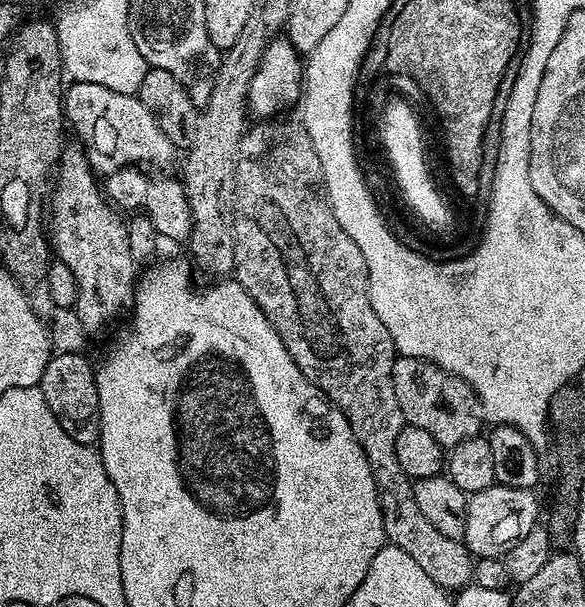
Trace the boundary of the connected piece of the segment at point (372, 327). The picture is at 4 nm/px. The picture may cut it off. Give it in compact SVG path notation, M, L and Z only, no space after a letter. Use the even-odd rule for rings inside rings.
M266 119L261 123L254 123L258 125L251 124L247 128L246 134L242 136L242 150L238 156L238 166L236 167L236 195L234 196L236 255L234 256L233 276L242 284L244 291L248 291L248 295L252 295L252 299L260 307L260 311L264 311L268 323L272 323L276 335L280 335L284 347L288 347L288 355L292 355L294 362L302 369L302 374L321 393L326 394L326 398L332 401L334 406L342 412L344 419L348 419L348 423L368 459L368 467L372 471L372 479L376 483L387 542L400 547L400 551L408 551L408 555L412 555L412 559L416 559L417 565L426 572L428 579L432 579L432 583L436 583L441 589L447 591L465 589L474 579L475 558L462 541L448 539L448 535L440 535L440 531L436 531L436 527L432 527L432 523L428 523L428 519L424 519L420 506L416 503L412 478L404 475L404 470L400 468L400 462L396 459L396 435L400 435L404 424L400 403L396 399L394 384L392 383L392 363L396 356L396 350L392 343L392 335L388 335L388 327L384 327L384 323L380 323L380 315L376 315L376 311L372 311L370 291L366 284L368 267L364 263L364 254L361 253L360 247L356 247L356 243L352 243L348 231L344 231L344 227L340 227L340 223L330 206L330 200L326 198L324 171L320 167L320 159L316 155L312 139L307 135L301 124L294 122L293 125L290 121L282 120L286 119Z

